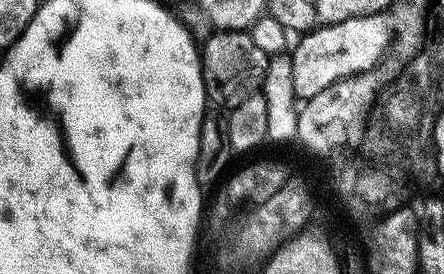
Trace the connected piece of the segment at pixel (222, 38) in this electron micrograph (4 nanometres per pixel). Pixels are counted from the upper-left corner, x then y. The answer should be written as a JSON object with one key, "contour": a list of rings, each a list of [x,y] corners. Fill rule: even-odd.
{"contour":[[[224,29],[215,31],[207,41],[201,42],[202,78],[211,106],[219,105],[223,111],[231,111],[261,90],[270,57],[267,50],[250,35],[246,31]]]}

